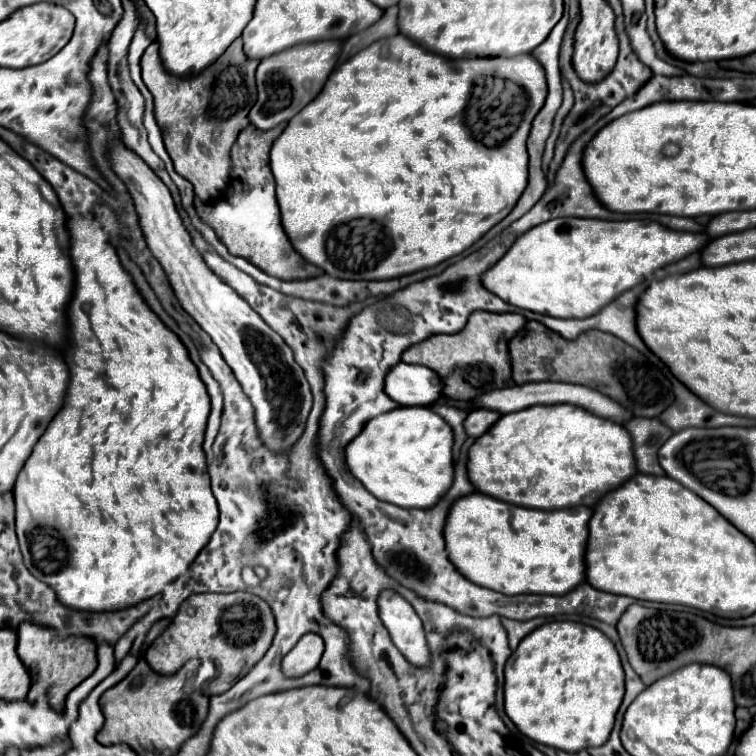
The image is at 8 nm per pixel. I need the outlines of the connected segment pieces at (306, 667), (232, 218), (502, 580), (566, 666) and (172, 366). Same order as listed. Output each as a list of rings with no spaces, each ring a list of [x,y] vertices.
[[[305,634],[297,646],[283,658],[285,676],[303,676],[317,666],[323,654],[323,640],[317,634]]]
[[[249,124],[237,138],[231,150],[231,180],[229,186],[217,202],[201,202],[195,200],[197,214],[203,222],[207,222],[215,234],[221,238],[221,242],[229,248],[231,254],[241,256],[261,268],[263,272],[283,278],[283,280],[299,280],[299,278],[311,278],[323,274],[321,268],[309,264],[305,258],[299,256],[299,252],[291,246],[287,234],[283,232],[283,226],[279,222],[279,206],[275,198],[275,180],[269,166],[269,150],[275,138],[285,130],[285,124],[279,124],[277,128],[261,132],[259,128],[253,128]]]
[[[473,492],[455,500],[449,510],[449,520],[445,520],[445,548],[449,548],[449,560],[457,564],[467,580],[495,590],[507,596],[539,594],[561,596],[571,592],[577,584],[585,580],[583,574],[583,552],[585,552],[585,532],[591,516],[591,508],[575,506],[565,510],[531,510],[521,506],[511,506],[497,498]]]
[[[561,620],[535,628],[505,666],[505,712],[531,740],[565,752],[605,744],[625,694],[625,672],[613,642],[597,628]]]
[[[77,212],[73,214],[71,218],[67,218],[67,232],[71,236],[71,262],[73,262],[73,270],[75,270],[75,288],[73,288],[73,298],[69,302],[69,308],[67,308],[67,324],[69,324],[69,332],[67,332],[67,342],[69,346],[65,348],[65,362],[69,366],[69,386],[67,386],[67,394],[65,394],[65,400],[63,400],[63,406],[59,408],[59,412],[53,416],[53,420],[49,422],[49,428],[41,434],[41,440],[37,440],[29,460],[25,462],[25,466],[21,468],[17,480],[15,480],[15,486],[13,486],[13,498],[15,498],[15,526],[17,526],[17,538],[19,538],[19,544],[21,544],[21,554],[23,554],[23,560],[25,560],[25,566],[29,568],[29,572],[39,578],[41,582],[45,582],[47,586],[53,586],[59,600],[69,606],[69,608],[75,608],[75,610],[91,610],[91,612],[105,612],[105,610],[121,610],[121,608],[127,608],[127,606],[133,606],[145,598],[151,598],[159,592],[163,592],[163,588],[173,582],[177,576],[181,576],[189,564],[195,560],[195,556],[201,552],[201,548],[209,542],[209,536],[215,532],[217,528],[217,518],[219,518],[219,510],[217,510],[217,502],[215,502],[215,496],[211,492],[211,484],[209,484],[209,472],[207,472],[207,464],[205,464],[205,452],[203,452],[203,436],[205,436],[205,426],[207,426],[207,416],[209,416],[209,394],[207,394],[207,388],[205,384],[199,380],[199,372],[197,372],[197,366],[191,362],[189,358],[189,352],[185,348],[185,344],[179,340],[179,336],[169,330],[161,318],[149,308],[149,304],[143,300],[143,296],[139,294],[133,278],[129,276],[129,272],[121,266],[119,262],[119,256],[115,252],[115,248],[111,246],[109,242],[109,234],[97,224],[95,216],[91,212]]]

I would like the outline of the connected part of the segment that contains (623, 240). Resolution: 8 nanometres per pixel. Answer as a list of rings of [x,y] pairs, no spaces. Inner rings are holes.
[[[555,218],[545,224],[533,226],[529,232],[521,234],[509,252],[487,272],[481,274],[481,284],[503,302],[517,308],[531,310],[537,314],[547,314],[555,318],[585,318],[599,312],[613,298],[621,296],[625,290],[637,286],[657,268],[685,258],[687,254],[701,250],[709,238],[705,234],[677,232],[661,226],[653,220],[583,220],[583,218]]]

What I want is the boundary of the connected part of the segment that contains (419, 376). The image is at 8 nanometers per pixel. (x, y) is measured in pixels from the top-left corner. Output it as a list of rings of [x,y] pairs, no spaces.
[[[399,362],[385,376],[385,394],[401,406],[429,406],[441,388],[441,380],[427,366]]]

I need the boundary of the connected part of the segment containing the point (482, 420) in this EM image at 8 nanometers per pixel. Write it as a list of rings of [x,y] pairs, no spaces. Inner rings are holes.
[[[473,410],[473,412],[469,412],[465,422],[463,422],[467,436],[479,438],[481,434],[485,434],[499,420],[499,416],[501,414],[493,412],[493,410]]]

